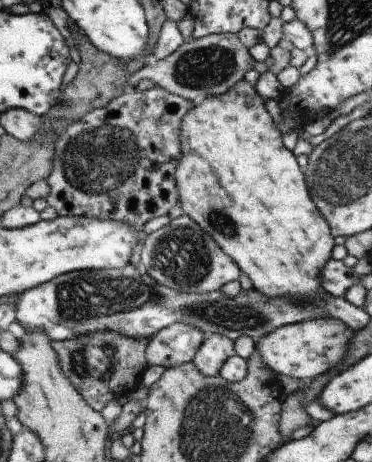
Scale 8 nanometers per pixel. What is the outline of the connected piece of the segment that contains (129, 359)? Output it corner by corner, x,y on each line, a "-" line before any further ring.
103,330
93,332
66,341
53,341
53,346
59,354
59,364
73,386
82,394
89,406
95,410
103,410
111,400
118,400
123,394
128,394
141,383
143,372
149,367
147,362
147,346
151,338
129,338
121,332

